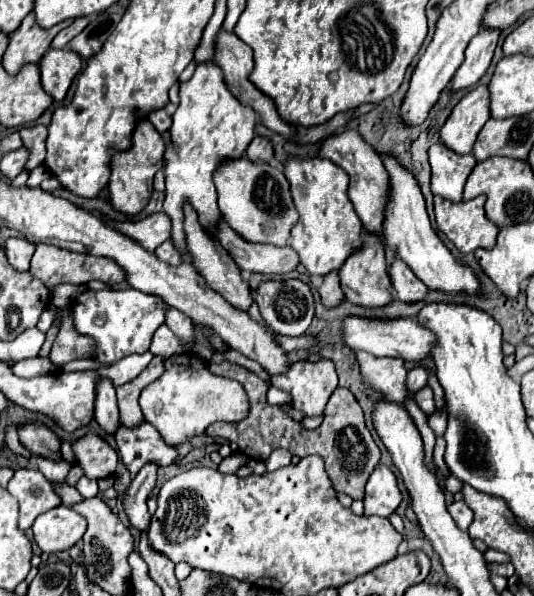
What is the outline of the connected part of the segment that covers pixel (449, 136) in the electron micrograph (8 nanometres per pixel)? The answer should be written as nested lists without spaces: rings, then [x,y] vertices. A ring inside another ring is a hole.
[[[485,85],[469,91],[451,111],[445,125],[439,131],[439,143],[453,149],[459,155],[467,155],[473,149],[475,137],[489,119],[489,91]]]

